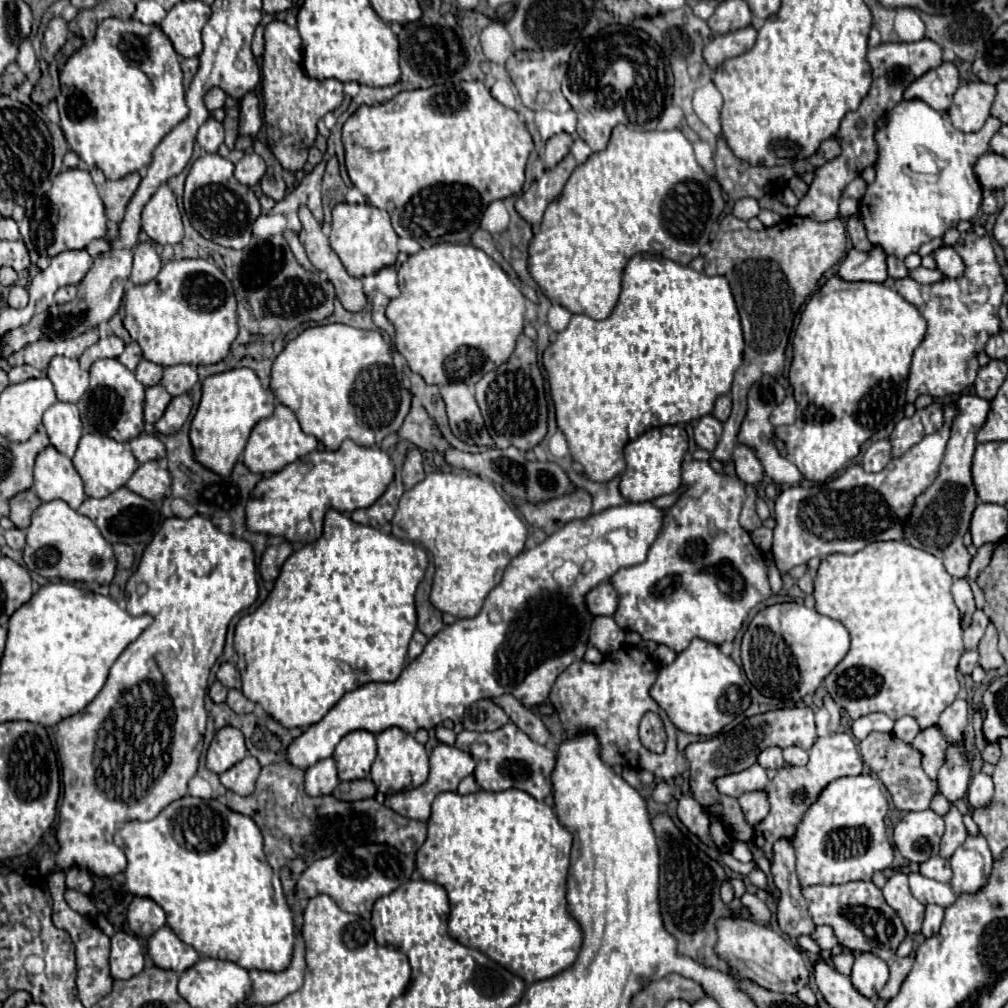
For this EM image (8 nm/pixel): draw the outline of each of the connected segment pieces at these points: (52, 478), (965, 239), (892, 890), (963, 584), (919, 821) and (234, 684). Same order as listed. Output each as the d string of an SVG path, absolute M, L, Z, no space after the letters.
M47 446L35 460L35 482L31 488L43 502L65 500L73 510L83 504L85 488L71 458Z
M975 224L969 232L961 236L961 240L953 248L967 266L961 278L945 278L937 284L919 284L910 277L895 280L895 290L907 302L911 302L927 320L925 340L915 350L911 362L907 386L909 404L913 404L915 398L921 394L945 398L951 394L967 392L973 386L979 370L977 356L985 350L987 340L993 334L1001 332L1001 318L997 312L1003 294L1007 292L1007 284L995 260L991 238L987 236L983 226Z
M895 874L887 880L885 888L883 888L883 896L887 900L887 904L899 914L899 918L903 920L907 932L919 934L921 932L921 924L923 924L923 912L925 906L921 902L917 902L911 892L909 892L909 884L907 884L907 876L905 874Z
M955 580L953 584L953 600L961 612L961 620L963 624L971 624L971 616L975 612L975 602L973 602L973 594L971 588L967 584L967 580Z
M923 810L923 812L907 812L903 816L903 820L895 826L895 846L897 850L911 862L925 862L931 856L935 856L939 852L939 840L943 836L943 818L939 814L935 814L933 810Z
M231 662L221 664L221 668L219 668L219 672L217 672L217 680L219 680L223 686L231 684L231 688L241 690L241 676L239 676L237 668L235 668Z

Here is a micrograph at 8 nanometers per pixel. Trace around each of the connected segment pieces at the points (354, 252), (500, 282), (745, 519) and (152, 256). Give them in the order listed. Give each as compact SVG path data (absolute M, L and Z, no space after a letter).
M337 204L333 208L333 230L329 236L329 244L343 262L345 270L359 278L361 274L375 274L385 266L393 266L397 260L397 234L391 226L389 214L371 206L371 204Z
M437 244L437 246L419 250L417 254L409 256L399 268L399 290L401 290L401 296L391 300L387 306L387 318L391 318L391 322L395 326L395 346L405 356L409 368L415 374L423 376L423 380L427 384L437 384L437 386L445 386L445 384L453 384L453 382L463 382L463 384L471 384L471 386L477 384L487 372L499 368L499 364L505 364L511 358L511 354L515 350L515 340L519 334L523 334L523 314L527 310L527 298L523 296L521 288L505 274L505 270L493 258L489 258L483 250L475 248L473 244Z
M747 486L747 500L743 504L743 510L741 510L741 526L747 530L747 532L753 532L755 528L761 528L763 522L761 518L757 516L757 508L755 508L755 502L757 502L757 494L751 486Z
M139 242L135 246L135 256L133 256L133 270L129 280L133 284L147 284L151 282L161 270L161 260L155 252L155 248L149 242Z

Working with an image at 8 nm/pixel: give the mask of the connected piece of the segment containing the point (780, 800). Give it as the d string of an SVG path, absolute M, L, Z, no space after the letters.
M831 734L825 738L817 738L813 748L809 750L809 762L805 766L783 766L769 782L767 792L769 792L771 810L767 818L753 828L751 842L765 852L767 860L771 860L771 844L775 844L779 836L791 836L791 840L795 838L795 828L799 826L799 820L803 820L803 812L807 812L807 808L815 804L819 792L823 792L823 788L827 788L831 780L843 776L857 776L861 774L861 770L863 770L863 760L855 746L855 740L849 734Z

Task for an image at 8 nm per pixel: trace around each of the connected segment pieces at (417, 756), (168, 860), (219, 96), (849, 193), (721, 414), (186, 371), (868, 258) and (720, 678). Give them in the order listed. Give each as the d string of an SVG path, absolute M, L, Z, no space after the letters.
M387 728L377 736L377 758L371 768L371 780L375 782L377 790L387 792L399 792L399 790L411 790L421 784L425 784L429 776L429 756L423 744L419 744L413 734L403 732L401 728Z
M183 796L175 802L171 802L167 808L163 808L153 820L149 822L127 822L119 828L119 832L115 834L115 844L125 852L127 856L127 870L125 870L125 890L131 892L133 896L147 896L151 900L155 900L167 914L167 924L169 928L179 936L181 942L193 946L201 956L209 956L209 958L219 958L219 960L229 960L239 964L245 970L269 970L269 972L283 972L289 968L291 964L291 956L293 956L293 946L295 946L295 924L293 924L293 912L287 904L287 898L283 894L283 886L279 876L271 870L271 866L265 860L265 852L263 852L263 836L257 828L257 824L243 814L231 812L225 804L221 804L219 800L211 798L211 800L201 800L201 798L193 798L193 796Z
M211 88L211 90L205 94L205 106L207 106L207 110L213 112L213 110L217 110L217 108L223 108L225 98L227 98L227 94L225 94L221 88Z
M857 176L855 180L851 180L851 184L847 184L847 188L843 190L843 198L853 198L853 200L861 200L867 188L867 183L861 176Z
M727 394L719 396L717 402L715 402L715 408L713 408L713 416L719 420L719 422L725 422L731 414L731 398Z
M177 364L177 366L169 366L163 372L165 380L161 380L161 384L165 386L165 390L171 396L181 396L187 394L195 382L197 382L197 368L191 364Z
M873 246L869 252L851 248L841 262L837 274L843 280L867 280L867 282L885 282L887 280L887 252L879 246Z
M695 638L673 664L661 668L651 698L667 712L669 720L681 730L699 736L719 734L737 714L749 708L749 680L741 674L739 666L725 656L715 644Z

